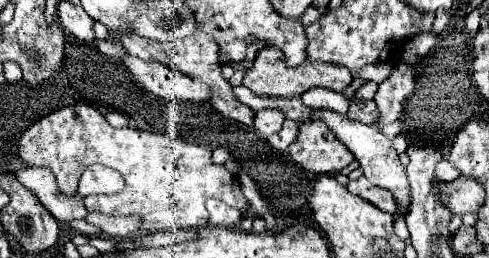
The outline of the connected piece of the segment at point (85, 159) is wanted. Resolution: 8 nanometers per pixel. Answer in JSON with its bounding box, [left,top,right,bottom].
[19,103,247,233]

